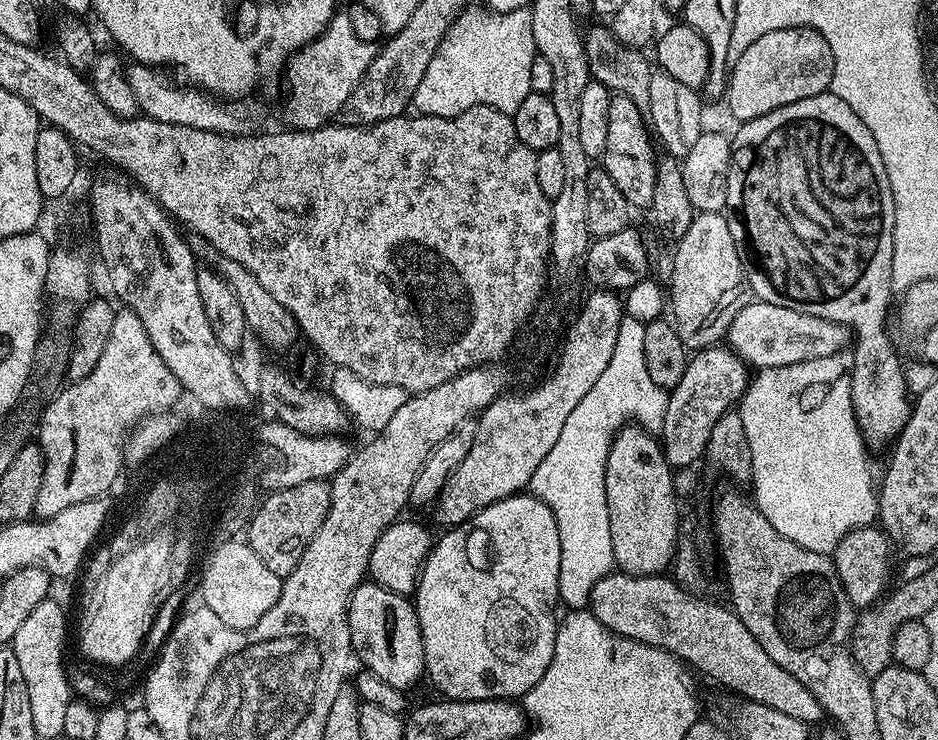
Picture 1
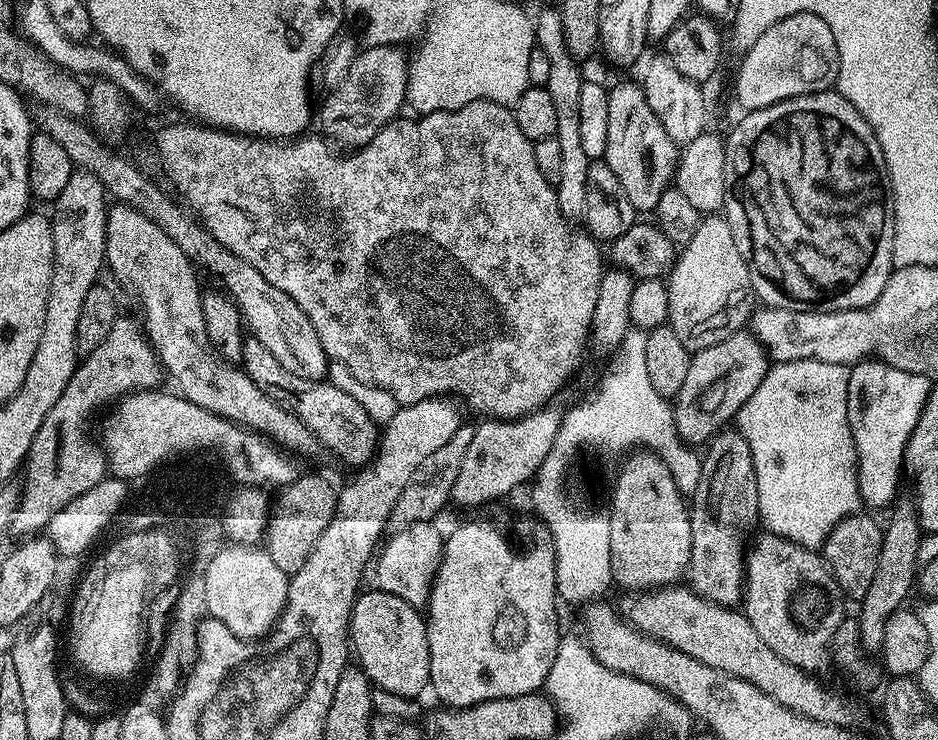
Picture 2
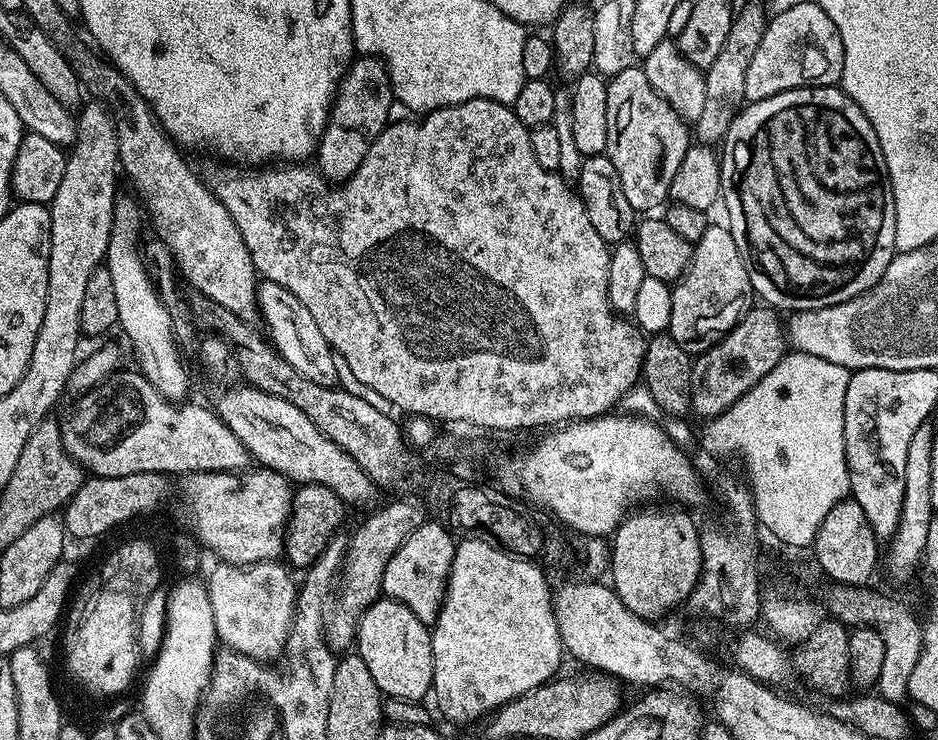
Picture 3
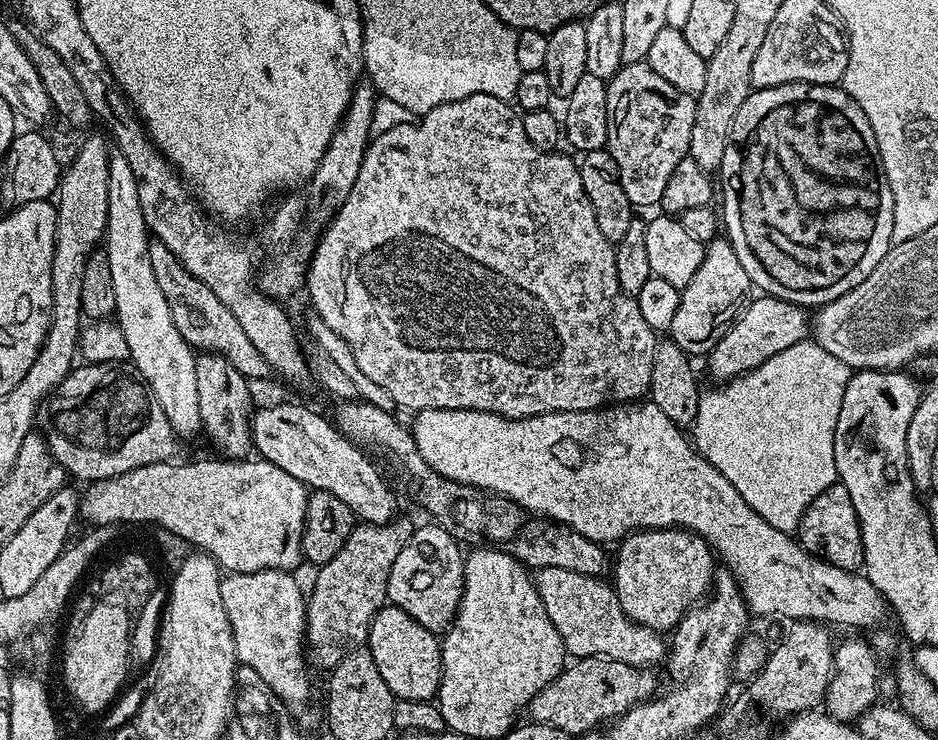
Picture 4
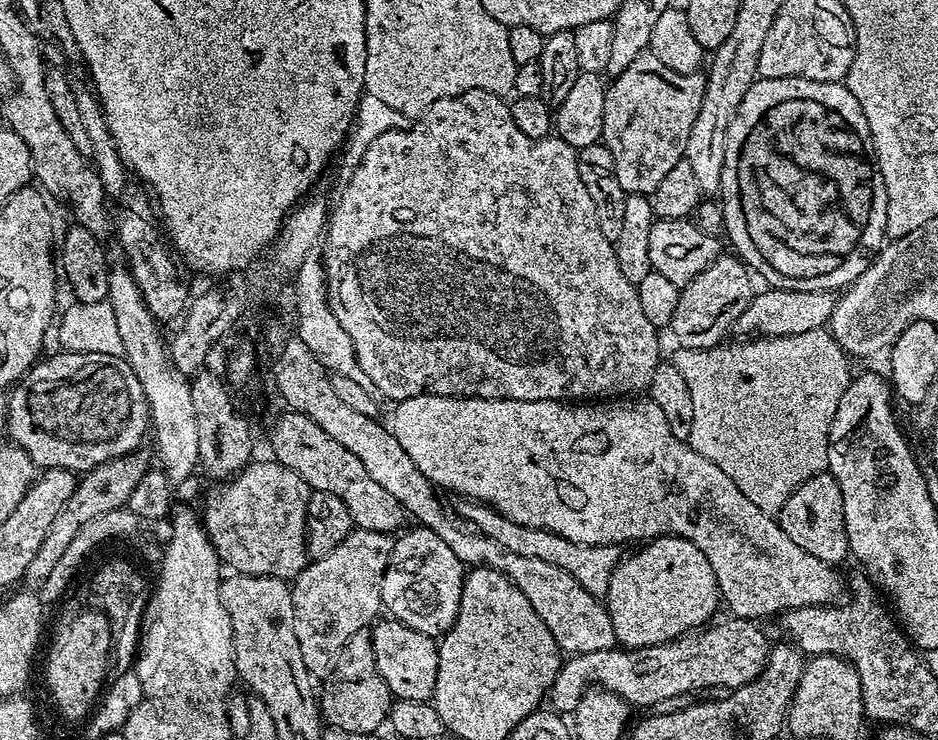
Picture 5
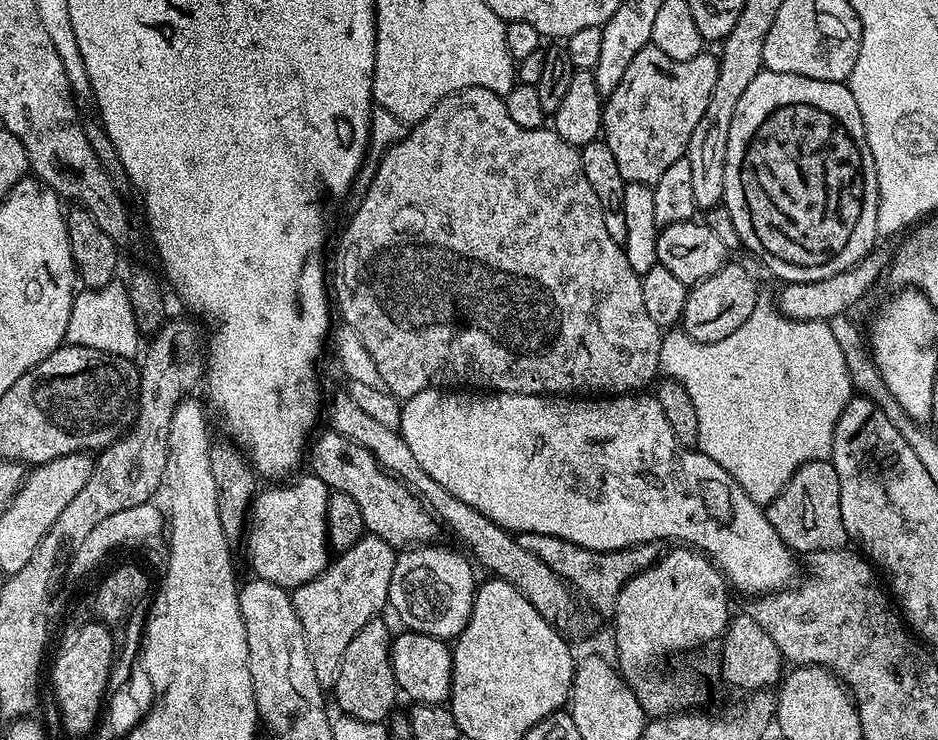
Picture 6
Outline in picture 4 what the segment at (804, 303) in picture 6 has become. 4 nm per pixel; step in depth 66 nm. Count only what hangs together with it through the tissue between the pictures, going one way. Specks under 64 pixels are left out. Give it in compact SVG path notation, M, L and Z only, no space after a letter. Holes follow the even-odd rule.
M760 294L757 297L757 300L755 297L741 311L736 321L726 330L724 337L712 347L711 352L707 353L709 370L717 372L718 375L724 376L723 378L743 376L746 372L753 372L758 366L762 366L762 362L774 358L774 354L782 354L782 350L809 339L810 312L805 305L767 294Z

